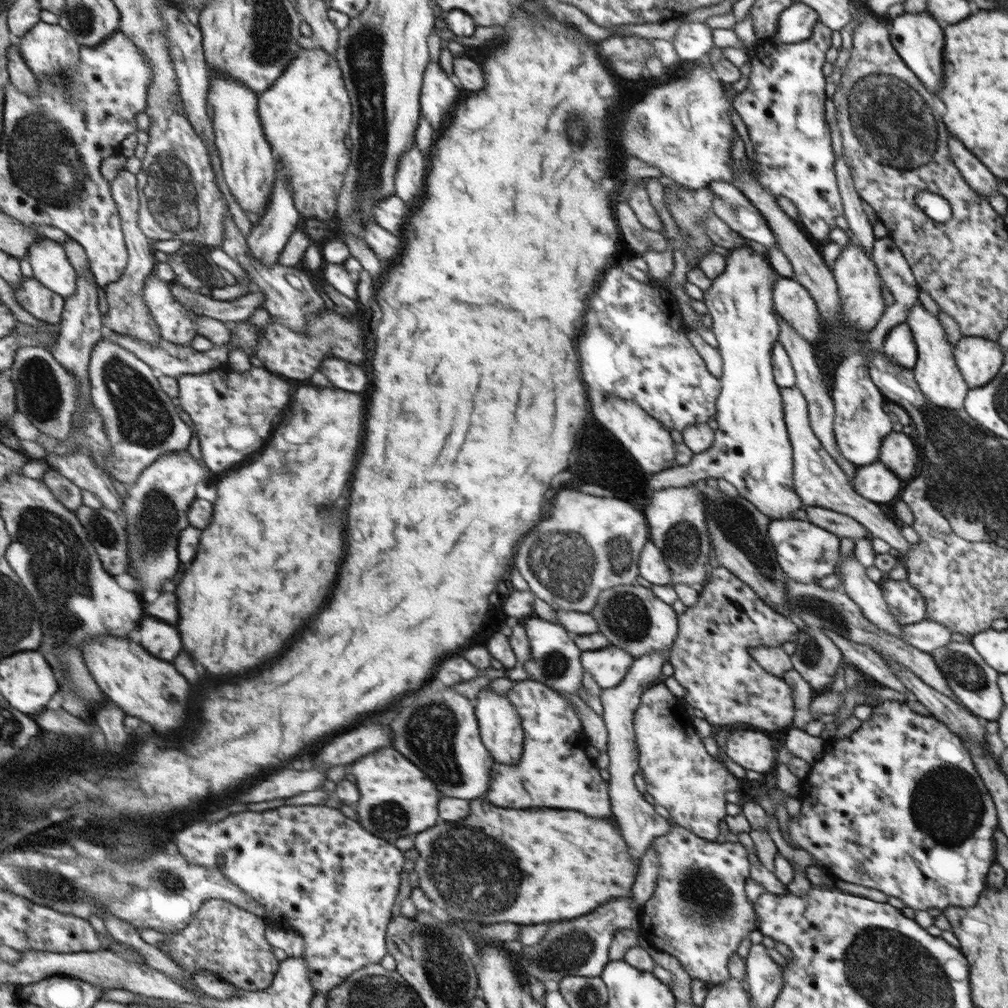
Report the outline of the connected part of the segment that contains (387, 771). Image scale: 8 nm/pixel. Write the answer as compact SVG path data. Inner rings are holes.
M382 748L360 758L354 768L360 798L354 804L358 821L368 832L375 833L381 839L395 842L402 836L414 833L422 834L440 821L438 802L440 792L434 782L408 758L392 748Z

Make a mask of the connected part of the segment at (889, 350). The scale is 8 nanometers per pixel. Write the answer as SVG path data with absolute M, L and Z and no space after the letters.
M904 321L888 331L882 352L888 360L907 369L913 369L918 364L919 348L910 325Z

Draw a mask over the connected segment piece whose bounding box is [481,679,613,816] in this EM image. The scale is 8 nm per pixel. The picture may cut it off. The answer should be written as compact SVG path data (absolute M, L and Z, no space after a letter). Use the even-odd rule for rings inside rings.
M532 679L514 682L514 686L506 695L522 717L526 740L523 758L514 765L495 762L495 766L492 767L491 790L481 798L500 808L532 808L532 806L534 808L570 808L570 810L588 812L588 816L610 816L610 810L613 810L610 786L598 774L598 768L594 766L594 762L586 756L584 744L578 742L578 736L582 734L582 722L576 710L568 704L568 700L555 689Z

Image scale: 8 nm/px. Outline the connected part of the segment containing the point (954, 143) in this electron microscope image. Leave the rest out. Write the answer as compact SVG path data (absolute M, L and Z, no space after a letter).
M952 136L950 148L955 164L969 185L982 195L990 196L992 193L999 192L998 179L966 146L958 142L958 138Z

